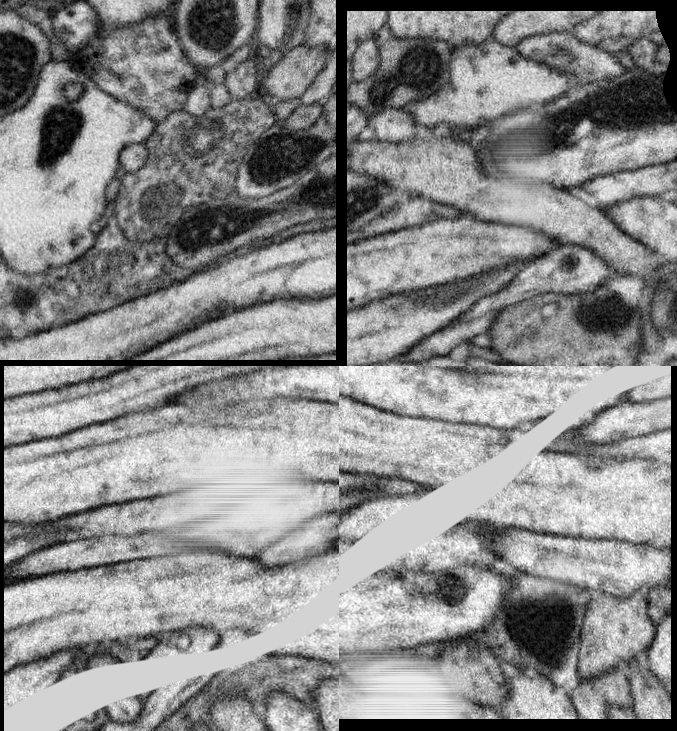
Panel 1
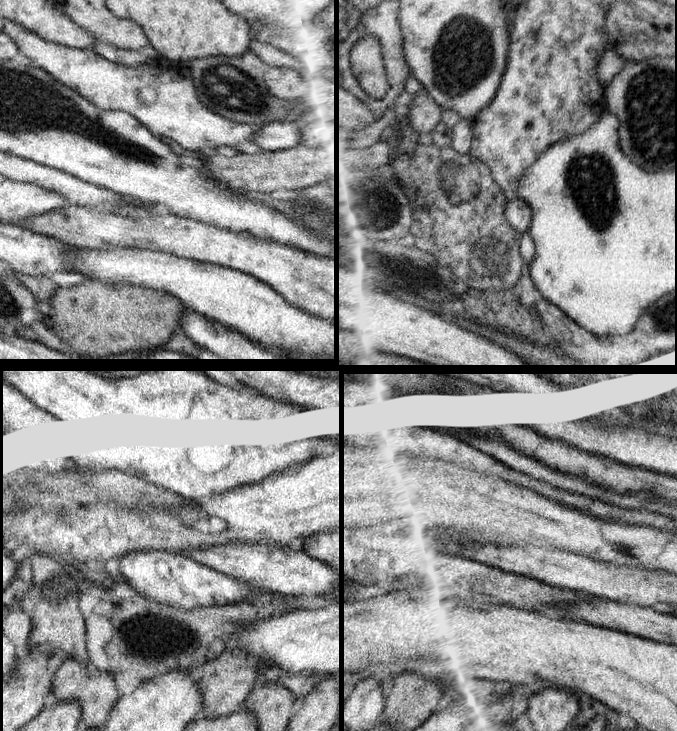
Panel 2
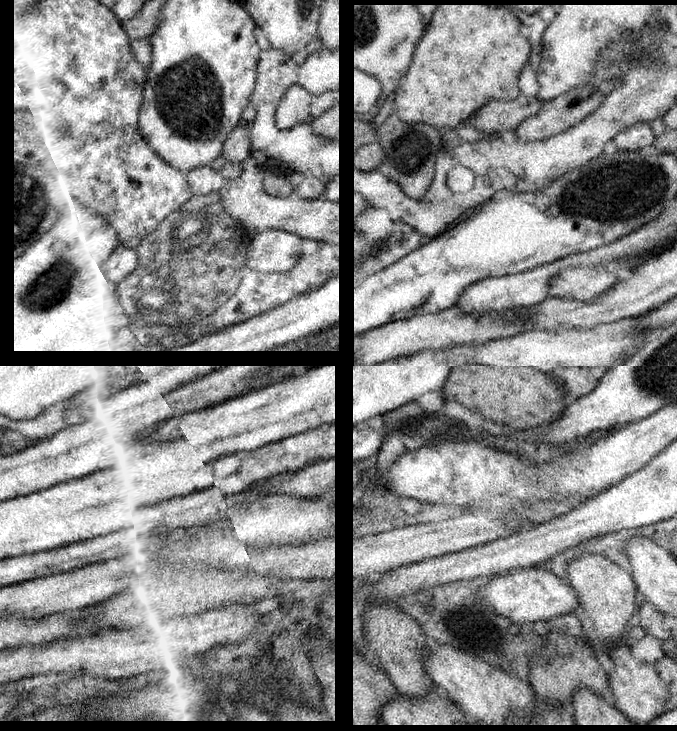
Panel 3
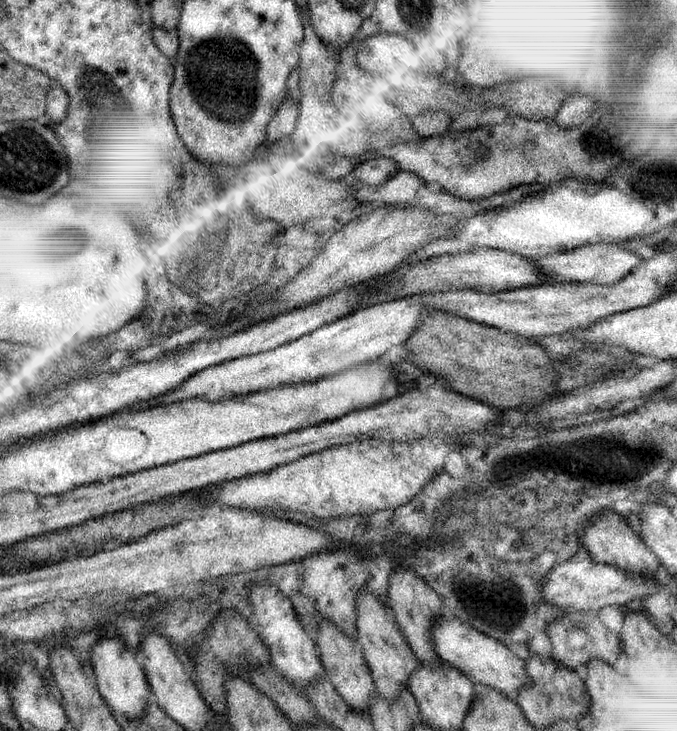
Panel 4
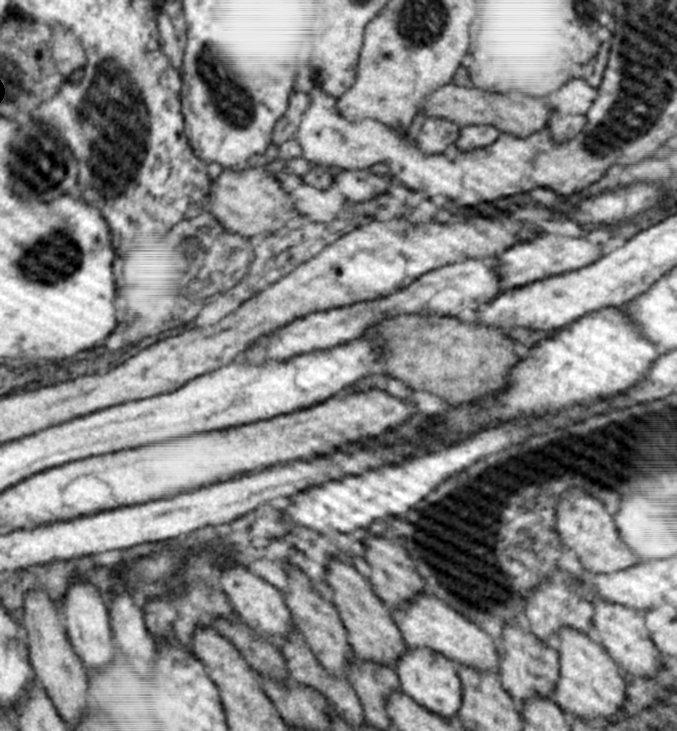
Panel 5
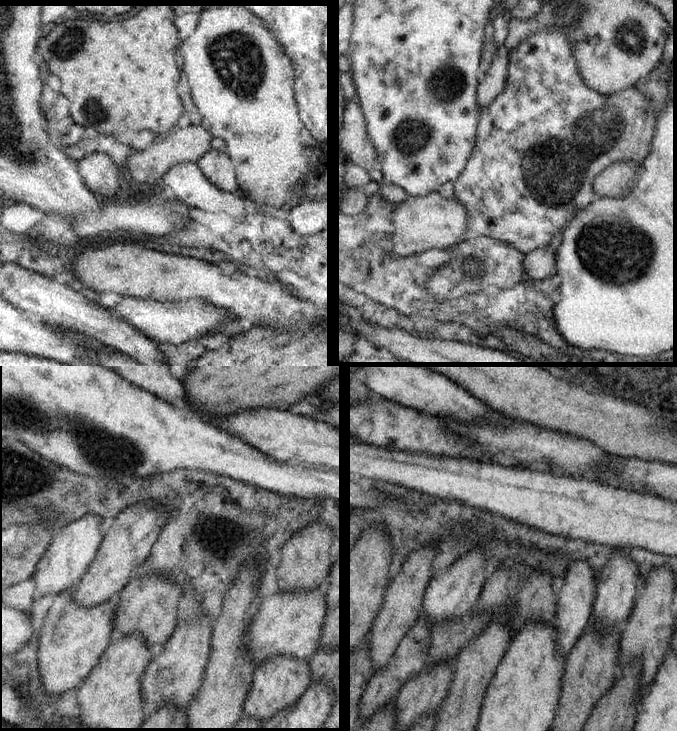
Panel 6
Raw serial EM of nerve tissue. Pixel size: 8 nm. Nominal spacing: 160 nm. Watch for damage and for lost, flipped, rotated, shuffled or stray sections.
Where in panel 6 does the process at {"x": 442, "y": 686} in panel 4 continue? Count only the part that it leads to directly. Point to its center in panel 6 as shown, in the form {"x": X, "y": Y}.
{"x": 278, "y": 680}

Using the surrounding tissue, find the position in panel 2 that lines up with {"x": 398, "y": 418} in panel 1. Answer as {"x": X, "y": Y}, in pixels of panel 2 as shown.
{"x": 223, "y": 486}

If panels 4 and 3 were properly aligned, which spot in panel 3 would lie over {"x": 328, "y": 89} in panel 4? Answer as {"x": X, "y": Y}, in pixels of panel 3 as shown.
{"x": 284, "y": 108}

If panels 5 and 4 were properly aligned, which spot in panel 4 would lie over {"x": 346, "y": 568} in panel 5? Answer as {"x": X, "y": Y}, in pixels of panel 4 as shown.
{"x": 352, "y": 557}

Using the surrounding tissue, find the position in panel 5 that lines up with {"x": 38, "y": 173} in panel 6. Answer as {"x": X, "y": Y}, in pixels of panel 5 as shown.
{"x": 617, "y": 130}

